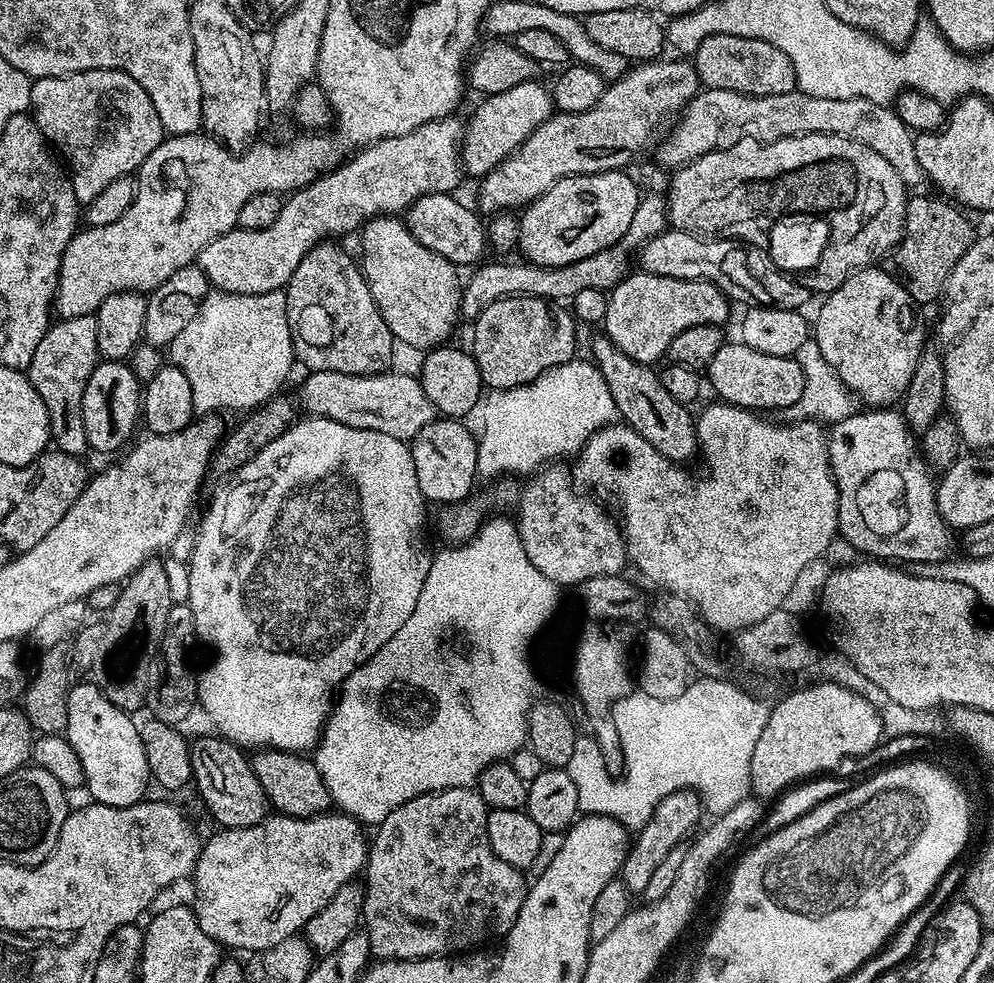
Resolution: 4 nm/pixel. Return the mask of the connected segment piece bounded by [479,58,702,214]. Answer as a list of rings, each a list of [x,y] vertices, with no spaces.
[[[657,58],[647,62],[637,63],[635,66],[629,67],[628,73],[622,77],[621,80],[609,83],[605,87],[602,98],[598,98],[598,102],[590,110],[579,112],[578,114],[570,114],[569,112],[556,112],[548,117],[546,122],[542,122],[542,126],[538,126],[538,130],[534,130],[534,134],[530,134],[530,138],[526,138],[526,142],[522,142],[522,146],[518,146],[518,150],[514,150],[507,156],[499,166],[490,174],[486,174],[480,181],[480,204],[485,208],[485,213],[495,214],[501,210],[520,210],[525,206],[537,200],[542,194],[546,194],[546,190],[550,190],[550,186],[554,186],[554,182],[558,182],[567,176],[577,176],[578,174],[598,174],[599,172],[614,172],[617,170],[627,169],[628,163],[647,146],[648,143],[653,143],[652,135],[660,128],[660,123],[663,122],[667,116],[675,117],[677,114],[687,108],[688,103],[696,96],[697,92],[701,91],[702,85],[698,74],[696,73],[695,63],[686,61],[684,58],[676,58],[680,60],[664,60],[665,58]]]

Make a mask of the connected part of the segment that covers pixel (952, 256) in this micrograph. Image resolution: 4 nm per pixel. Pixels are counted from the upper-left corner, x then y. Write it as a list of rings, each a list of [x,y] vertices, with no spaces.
[[[916,195],[909,199],[904,219],[904,236],[890,256],[890,260],[896,263],[896,279],[920,306],[941,299],[954,266],[958,266],[962,254],[966,254],[966,250],[970,250],[972,243],[978,239],[978,232],[972,229],[971,222],[963,216],[965,213],[955,203],[939,199],[931,200],[928,196]]]

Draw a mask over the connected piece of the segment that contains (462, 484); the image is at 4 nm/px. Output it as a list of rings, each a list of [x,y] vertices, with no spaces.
[[[437,418],[431,420],[410,441],[414,470],[418,474],[418,486],[425,501],[432,500],[439,506],[459,504],[469,499],[472,479],[477,479],[476,446],[478,443],[474,432],[464,425],[460,418]]]

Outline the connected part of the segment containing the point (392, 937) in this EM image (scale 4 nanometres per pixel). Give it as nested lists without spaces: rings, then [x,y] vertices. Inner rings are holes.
[[[475,787],[447,788],[441,792],[428,792],[425,796],[410,798],[398,810],[394,810],[375,829],[376,837],[371,837],[366,861],[366,876],[368,880],[364,884],[364,915],[362,917],[362,930],[368,936],[372,956],[377,961],[382,960],[425,960],[431,956],[448,956],[449,954],[460,954],[471,944],[480,944],[483,940],[503,938],[508,935],[509,930],[514,926],[518,918],[518,910],[522,910],[524,893],[526,891],[525,873],[521,869],[510,866],[510,862],[502,862],[498,854],[490,846],[490,838],[486,834],[488,825],[488,803],[482,799]]]

